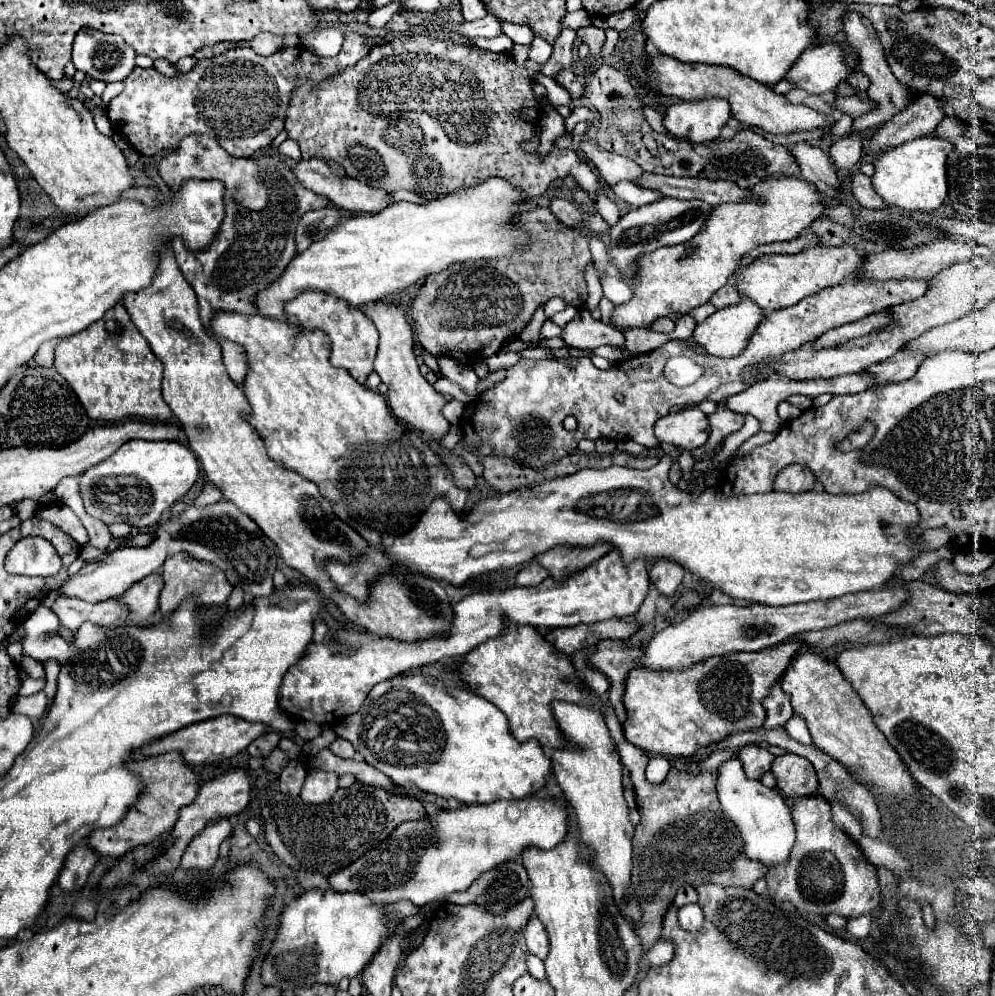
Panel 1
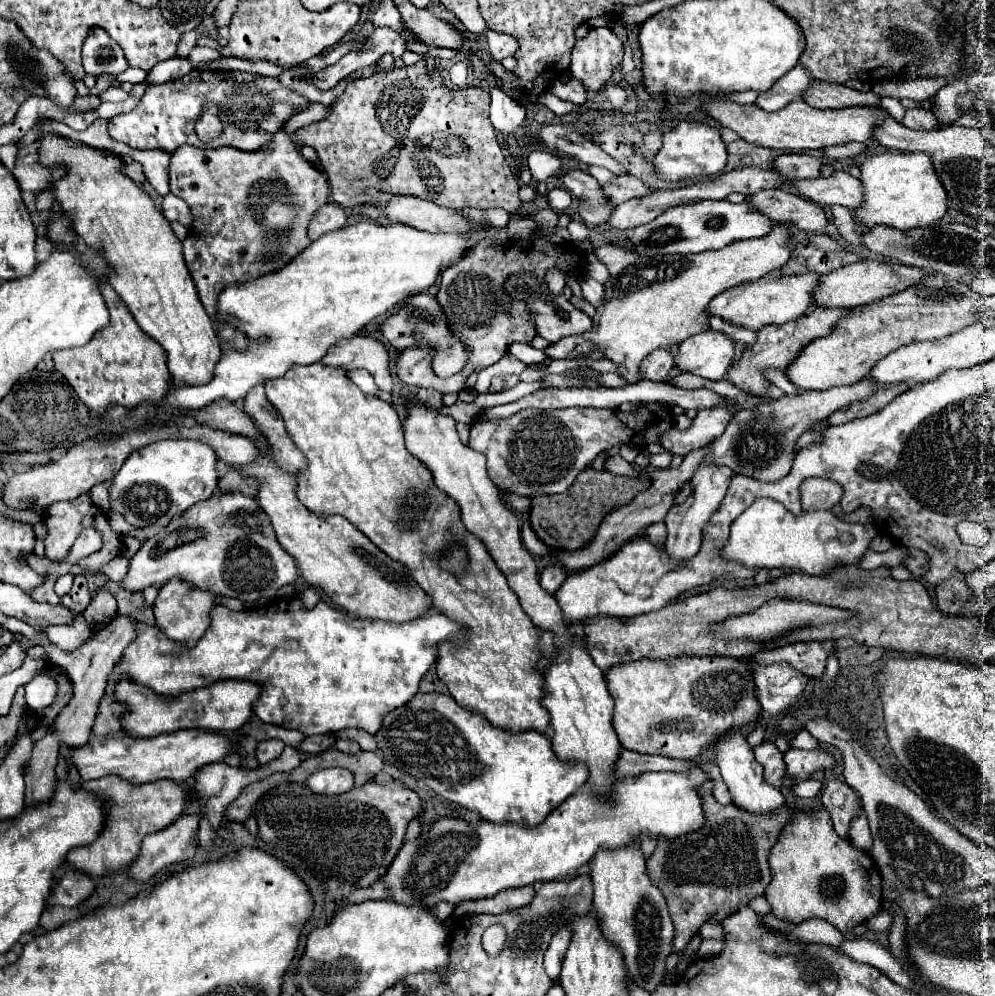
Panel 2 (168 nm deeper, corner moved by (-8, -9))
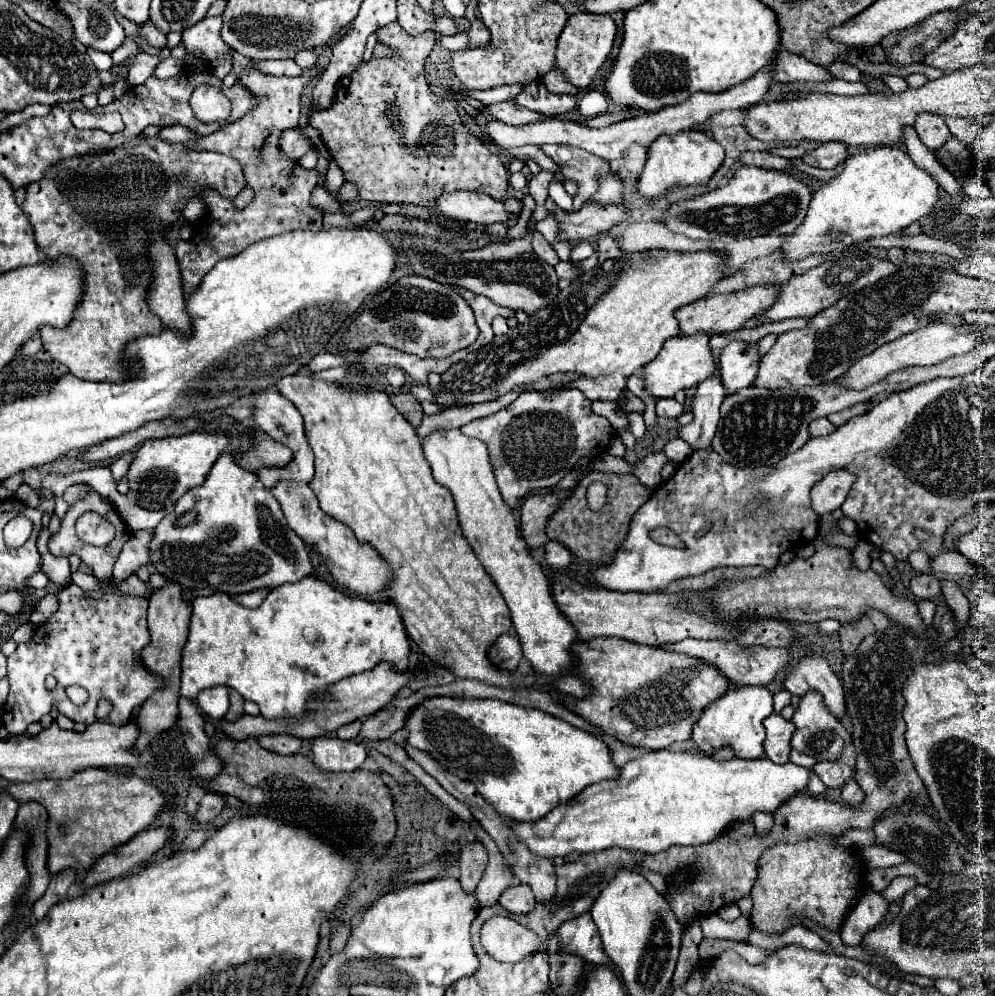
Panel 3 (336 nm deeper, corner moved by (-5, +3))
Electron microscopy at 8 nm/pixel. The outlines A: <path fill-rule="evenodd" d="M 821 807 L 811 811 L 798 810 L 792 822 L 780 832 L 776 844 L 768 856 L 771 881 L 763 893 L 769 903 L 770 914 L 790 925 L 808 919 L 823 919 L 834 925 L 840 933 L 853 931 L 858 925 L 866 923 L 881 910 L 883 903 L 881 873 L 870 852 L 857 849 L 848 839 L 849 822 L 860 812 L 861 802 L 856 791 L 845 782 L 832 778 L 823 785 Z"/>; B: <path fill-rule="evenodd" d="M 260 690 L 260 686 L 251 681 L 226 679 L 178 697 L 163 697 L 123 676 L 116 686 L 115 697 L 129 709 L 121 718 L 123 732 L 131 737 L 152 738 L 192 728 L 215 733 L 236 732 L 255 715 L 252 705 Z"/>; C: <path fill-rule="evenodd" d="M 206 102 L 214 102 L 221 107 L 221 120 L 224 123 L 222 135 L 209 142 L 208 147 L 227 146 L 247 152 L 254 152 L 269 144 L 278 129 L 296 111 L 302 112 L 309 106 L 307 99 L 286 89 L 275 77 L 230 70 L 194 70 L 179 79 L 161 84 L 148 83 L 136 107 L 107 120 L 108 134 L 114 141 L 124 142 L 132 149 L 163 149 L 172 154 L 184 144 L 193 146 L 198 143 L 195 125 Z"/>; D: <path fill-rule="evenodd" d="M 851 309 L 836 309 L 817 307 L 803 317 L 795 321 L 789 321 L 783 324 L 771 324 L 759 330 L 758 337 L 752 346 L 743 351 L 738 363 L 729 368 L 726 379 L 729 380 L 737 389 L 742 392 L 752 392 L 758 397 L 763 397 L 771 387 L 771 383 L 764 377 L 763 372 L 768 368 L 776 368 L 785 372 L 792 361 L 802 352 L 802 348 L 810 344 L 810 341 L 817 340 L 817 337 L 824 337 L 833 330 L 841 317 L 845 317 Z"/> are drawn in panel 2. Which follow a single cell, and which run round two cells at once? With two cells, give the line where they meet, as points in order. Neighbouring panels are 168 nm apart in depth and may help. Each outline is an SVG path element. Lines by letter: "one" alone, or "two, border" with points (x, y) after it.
A: two, border (821, 807), (828, 813), (835, 832), (846, 838)
B: one
C: one
D: one

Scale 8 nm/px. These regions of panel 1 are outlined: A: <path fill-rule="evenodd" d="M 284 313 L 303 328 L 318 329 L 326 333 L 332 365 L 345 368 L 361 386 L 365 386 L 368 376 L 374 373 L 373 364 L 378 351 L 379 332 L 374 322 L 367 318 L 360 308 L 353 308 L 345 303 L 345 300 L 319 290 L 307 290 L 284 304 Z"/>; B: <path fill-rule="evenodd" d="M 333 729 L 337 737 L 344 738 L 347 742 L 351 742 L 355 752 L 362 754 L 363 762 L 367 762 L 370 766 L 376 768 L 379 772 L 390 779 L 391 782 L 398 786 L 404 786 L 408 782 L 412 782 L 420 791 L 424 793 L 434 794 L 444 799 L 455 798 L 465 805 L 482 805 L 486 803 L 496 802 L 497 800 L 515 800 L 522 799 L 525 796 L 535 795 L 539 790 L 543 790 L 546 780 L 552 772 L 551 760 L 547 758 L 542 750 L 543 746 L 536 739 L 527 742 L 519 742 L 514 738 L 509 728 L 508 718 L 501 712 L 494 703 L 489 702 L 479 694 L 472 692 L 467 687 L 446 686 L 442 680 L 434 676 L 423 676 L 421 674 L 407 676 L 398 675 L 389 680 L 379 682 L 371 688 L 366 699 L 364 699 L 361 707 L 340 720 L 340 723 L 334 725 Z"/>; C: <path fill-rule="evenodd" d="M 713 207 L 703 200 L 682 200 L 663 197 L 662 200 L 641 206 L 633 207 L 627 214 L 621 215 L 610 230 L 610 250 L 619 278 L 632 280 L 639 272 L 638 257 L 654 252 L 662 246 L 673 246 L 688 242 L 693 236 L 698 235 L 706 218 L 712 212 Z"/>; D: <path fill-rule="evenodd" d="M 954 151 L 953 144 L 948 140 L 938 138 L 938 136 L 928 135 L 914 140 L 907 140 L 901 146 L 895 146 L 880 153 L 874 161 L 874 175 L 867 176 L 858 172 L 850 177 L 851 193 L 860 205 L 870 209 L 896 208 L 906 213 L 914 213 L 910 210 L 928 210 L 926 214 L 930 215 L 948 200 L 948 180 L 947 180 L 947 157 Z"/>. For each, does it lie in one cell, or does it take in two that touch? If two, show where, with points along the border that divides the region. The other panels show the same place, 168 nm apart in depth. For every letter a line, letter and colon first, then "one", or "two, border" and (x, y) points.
A: one
B: one
C: one
D: two, border (871, 177), (873, 189), (889, 206)

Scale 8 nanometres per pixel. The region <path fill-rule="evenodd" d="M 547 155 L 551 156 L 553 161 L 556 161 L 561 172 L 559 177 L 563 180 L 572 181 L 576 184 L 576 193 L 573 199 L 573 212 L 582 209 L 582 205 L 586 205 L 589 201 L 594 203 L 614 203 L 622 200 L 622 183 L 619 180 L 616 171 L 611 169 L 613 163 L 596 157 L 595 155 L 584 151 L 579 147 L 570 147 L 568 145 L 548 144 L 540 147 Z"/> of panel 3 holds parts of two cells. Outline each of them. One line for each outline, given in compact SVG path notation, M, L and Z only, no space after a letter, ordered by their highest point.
M548 144L540 149L550 155L551 159L559 165L561 179L576 184L573 212L582 209L582 205L586 205L591 197L598 193L601 178L616 175L616 171L611 169L614 167L613 163L579 147Z
M617 174L601 178L599 191L598 193L595 193L593 197L591 197L590 201L602 204L616 204L624 197L621 184L622 183L620 182Z

